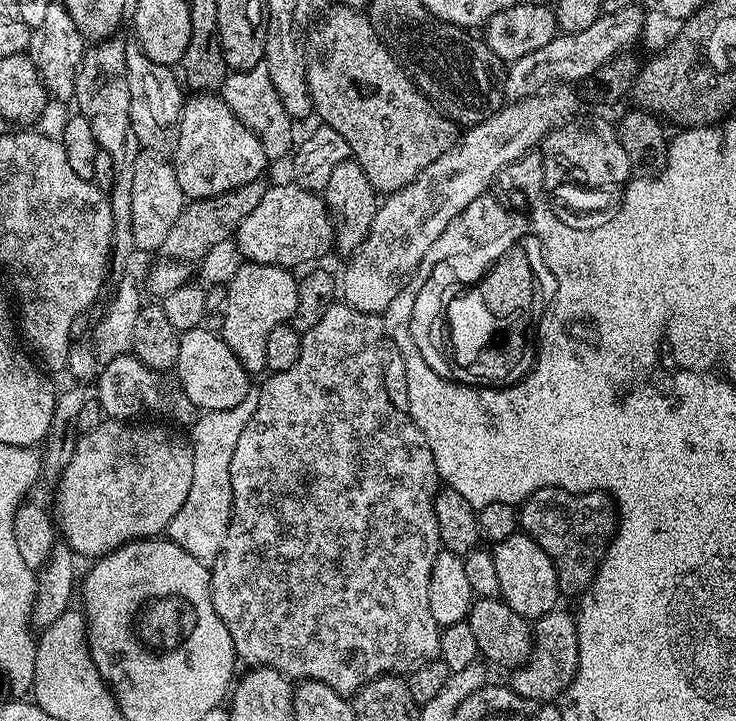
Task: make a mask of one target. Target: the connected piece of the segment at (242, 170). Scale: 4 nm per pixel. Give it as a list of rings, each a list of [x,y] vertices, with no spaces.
[[[192,94],[184,101],[184,108],[180,111],[180,129],[178,142],[174,153],[174,167],[178,186],[182,186],[185,197],[189,201],[214,198],[218,194],[226,194],[235,188],[241,188],[261,179],[265,174],[264,167],[269,167],[268,156],[262,150],[262,142],[248,127],[240,121],[226,106],[226,102],[216,94]]]

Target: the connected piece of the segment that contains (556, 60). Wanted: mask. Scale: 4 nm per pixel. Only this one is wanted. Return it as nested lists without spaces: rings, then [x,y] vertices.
[[[633,6],[617,12],[604,12],[598,22],[594,22],[594,26],[577,32],[557,34],[553,40],[546,42],[546,46],[542,46],[542,50],[534,50],[511,61],[507,65],[504,78],[505,93],[512,100],[524,100],[557,82],[587,81],[595,77],[598,66],[605,64],[610,57],[619,56],[625,50],[631,49],[628,47],[639,38],[640,31],[644,28],[644,16],[638,8]]]

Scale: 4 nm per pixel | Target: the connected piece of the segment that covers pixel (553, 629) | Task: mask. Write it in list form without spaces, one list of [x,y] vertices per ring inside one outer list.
[[[553,610],[541,616],[534,624],[532,655],[525,664],[511,673],[510,687],[522,698],[552,702],[563,697],[578,670],[578,634],[576,617],[571,611]]]

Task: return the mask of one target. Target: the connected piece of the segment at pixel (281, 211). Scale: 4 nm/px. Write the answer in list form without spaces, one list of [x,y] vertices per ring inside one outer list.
[[[296,183],[265,187],[262,202],[242,218],[236,227],[234,241],[245,261],[253,264],[276,264],[296,270],[299,264],[311,265],[323,252],[334,248],[334,221],[323,195],[300,189]]]

